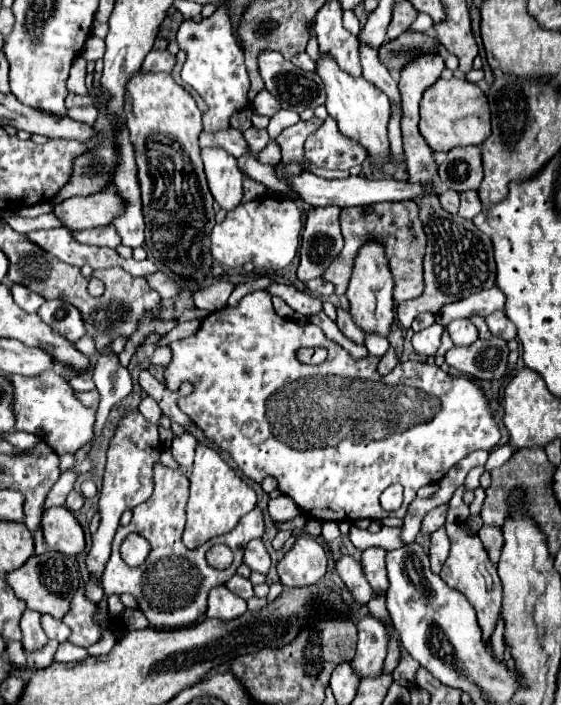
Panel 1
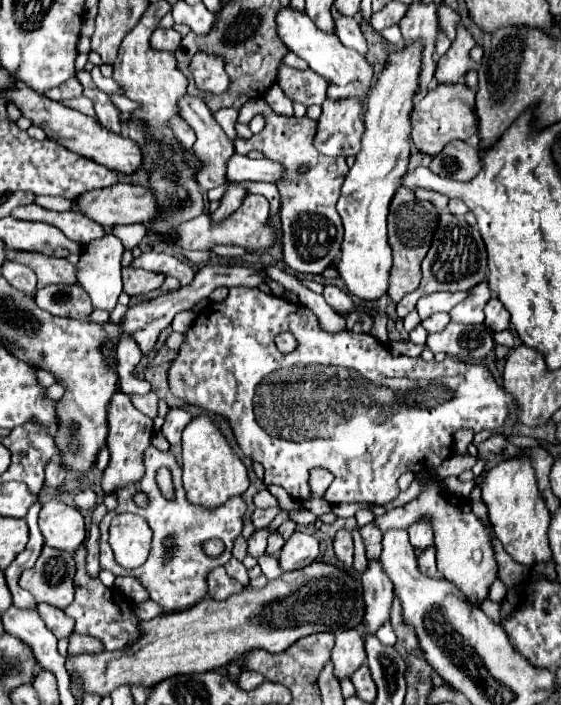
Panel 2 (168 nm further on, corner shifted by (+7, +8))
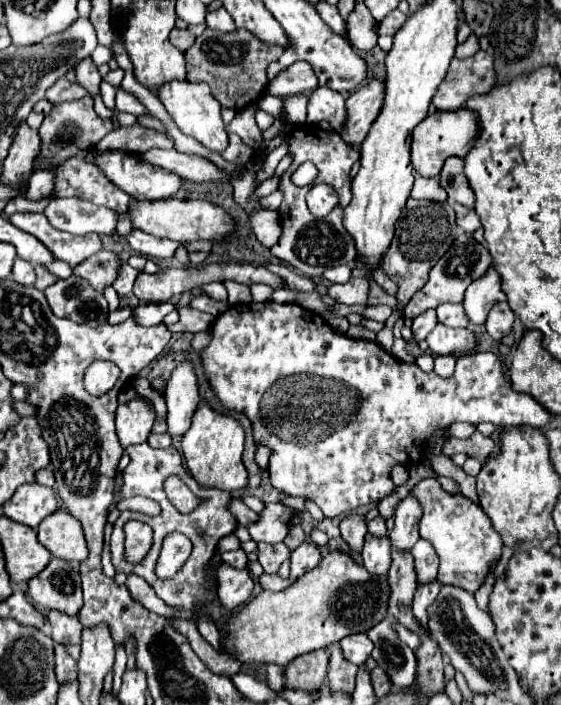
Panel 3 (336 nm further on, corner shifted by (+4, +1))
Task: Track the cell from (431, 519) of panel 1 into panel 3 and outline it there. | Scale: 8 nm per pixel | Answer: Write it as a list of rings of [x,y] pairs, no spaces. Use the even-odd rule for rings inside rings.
[[[419,538],[417,544],[415,544],[413,550],[411,550],[411,556],[415,558],[417,582],[419,582],[419,584],[425,584],[425,582],[435,580],[435,576],[437,576],[437,566],[439,566],[435,548],[433,548],[427,540]]]

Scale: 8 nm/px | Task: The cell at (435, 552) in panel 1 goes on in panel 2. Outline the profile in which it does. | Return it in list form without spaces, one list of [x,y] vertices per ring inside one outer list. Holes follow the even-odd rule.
[[[434,547],[422,551],[418,555],[418,569],[428,575],[428,577],[436,577],[438,571],[436,571],[436,555],[434,555]]]

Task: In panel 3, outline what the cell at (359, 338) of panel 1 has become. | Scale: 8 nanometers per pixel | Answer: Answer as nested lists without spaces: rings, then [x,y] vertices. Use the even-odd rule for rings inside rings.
[[[357,262],[347,284],[331,284],[329,296],[341,304],[367,304],[367,272]]]

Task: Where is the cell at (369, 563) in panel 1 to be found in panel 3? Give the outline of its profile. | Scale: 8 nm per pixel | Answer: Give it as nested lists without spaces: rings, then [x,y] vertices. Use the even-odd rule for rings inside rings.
[[[377,516],[367,524],[367,530],[371,536],[387,536],[387,528],[385,528],[385,518]]]

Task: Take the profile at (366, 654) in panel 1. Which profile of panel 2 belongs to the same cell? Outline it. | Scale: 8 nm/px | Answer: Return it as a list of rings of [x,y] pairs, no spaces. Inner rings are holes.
[[[368,561],[366,571],[362,573],[364,601],[366,601],[366,633],[376,633],[376,629],[390,617],[390,605],[394,599],[394,585],[384,573],[380,561]]]

